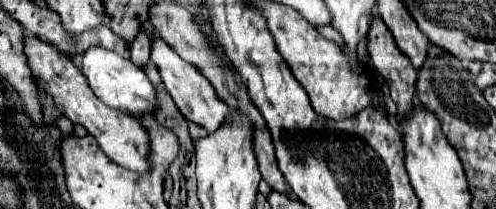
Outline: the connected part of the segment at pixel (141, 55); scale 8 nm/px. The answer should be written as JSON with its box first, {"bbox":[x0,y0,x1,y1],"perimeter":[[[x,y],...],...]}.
{"bbox":[131,32,151,66],"perimeter":[[[141,32],[131,44],[131,60],[137,66],[143,66],[143,62],[149,60],[149,54],[151,54],[151,38]]]}

